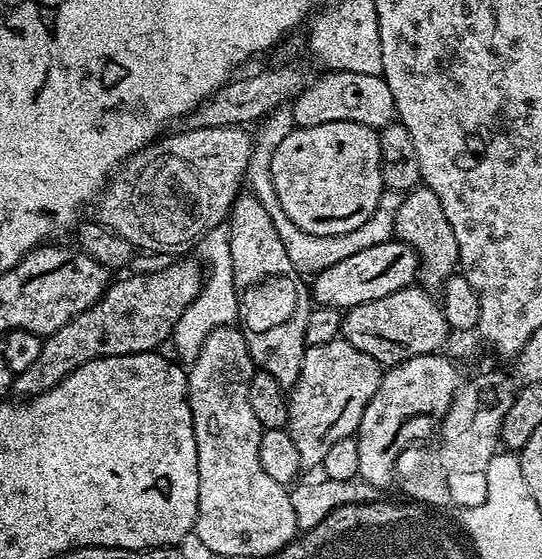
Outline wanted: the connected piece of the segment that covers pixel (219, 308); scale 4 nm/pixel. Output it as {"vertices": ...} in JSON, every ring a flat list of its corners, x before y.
{"vertices":[[219,225,202,237,196,245,198,259,204,269,202,290,197,298,185,308,185,313,178,319,177,326,171,335,171,346,174,346,176,356,182,363,192,364,204,345,205,338,213,330,234,325,238,321,239,299,236,298,236,288,232,276,232,264,228,254,228,230,226,225]]}

